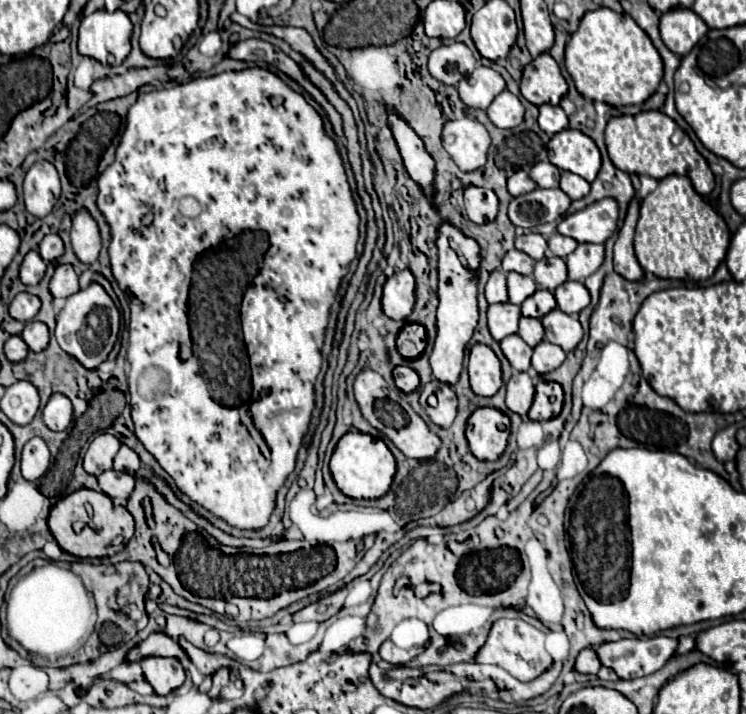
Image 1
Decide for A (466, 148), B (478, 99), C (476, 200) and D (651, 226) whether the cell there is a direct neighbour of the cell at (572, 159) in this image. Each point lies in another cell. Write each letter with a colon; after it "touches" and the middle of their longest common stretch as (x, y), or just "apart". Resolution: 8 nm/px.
A: apart
B: apart
C: apart
D: apart

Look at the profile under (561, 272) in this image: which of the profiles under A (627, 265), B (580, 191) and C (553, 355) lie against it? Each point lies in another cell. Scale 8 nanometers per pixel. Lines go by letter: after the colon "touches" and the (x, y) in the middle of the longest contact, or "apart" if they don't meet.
A: apart
B: apart
C: apart

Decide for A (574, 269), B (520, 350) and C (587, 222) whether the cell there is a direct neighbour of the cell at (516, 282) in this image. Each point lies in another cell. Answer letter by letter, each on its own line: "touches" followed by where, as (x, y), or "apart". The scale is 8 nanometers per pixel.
A: apart
B: apart
C: apart

